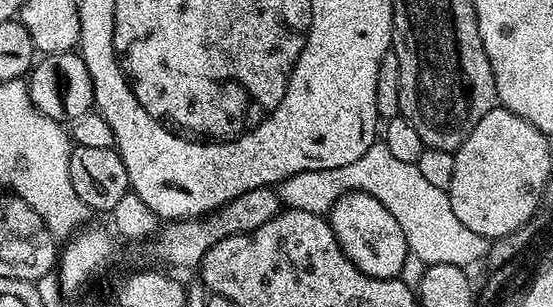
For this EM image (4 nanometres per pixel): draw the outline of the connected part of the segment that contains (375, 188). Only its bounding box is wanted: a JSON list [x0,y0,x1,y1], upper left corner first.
[275,170,490,268]

